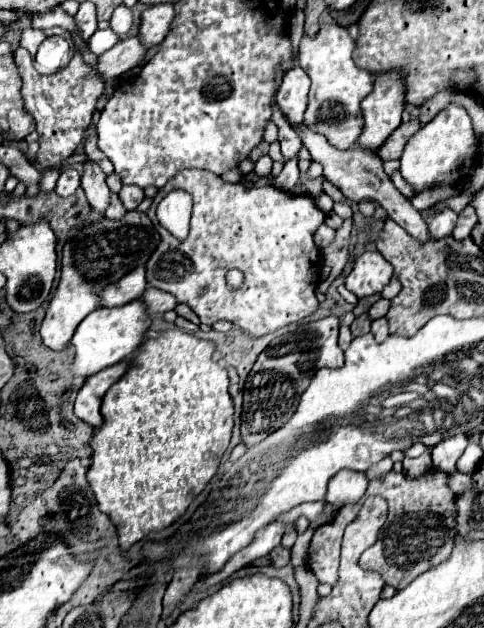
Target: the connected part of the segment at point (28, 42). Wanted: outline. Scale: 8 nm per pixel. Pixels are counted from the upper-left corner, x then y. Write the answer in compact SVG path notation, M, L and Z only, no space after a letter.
M29 28L29 30L23 30L23 34L21 34L21 46L27 48L27 50L31 52L31 56L35 56L39 44L41 44L47 36L63 36L63 38L71 44L71 48L69 48L69 56L75 54L75 50L73 50L73 42L71 42L71 34L69 34L67 30L63 30L63 28L49 28L49 30Z

